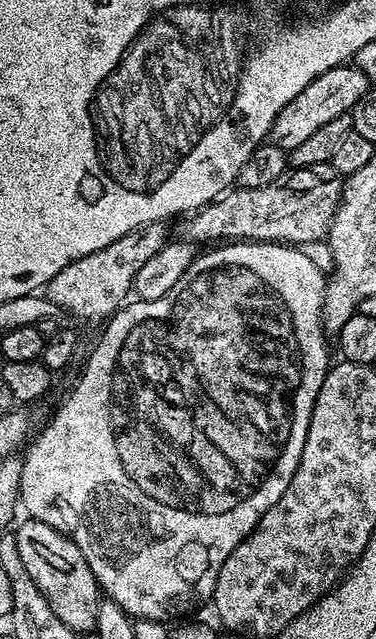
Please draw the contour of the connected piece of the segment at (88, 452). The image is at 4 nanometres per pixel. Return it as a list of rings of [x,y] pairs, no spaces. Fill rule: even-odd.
[[[225,243],[220,247],[210,249],[213,249],[210,253],[202,252],[193,260],[191,267],[187,267],[187,271],[183,271],[183,275],[177,280],[175,287],[171,287],[171,291],[167,291],[167,295],[163,295],[163,299],[130,300],[128,304],[118,309],[108,321],[104,322],[102,329],[105,330],[102,331],[101,338],[98,339],[97,346],[94,347],[93,354],[90,355],[89,362],[86,363],[85,370],[82,371],[81,378],[77,381],[77,386],[66,395],[65,402],[58,407],[57,414],[49,421],[49,426],[41,434],[38,435],[37,433],[28,442],[23,453],[19,501],[23,509],[29,512],[26,514],[32,520],[47,523],[47,527],[51,527],[63,536],[71,538],[79,547],[83,559],[87,559],[87,567],[91,567],[91,571],[96,575],[100,592],[108,600],[119,603],[119,607],[123,607],[123,611],[134,619],[146,617],[152,621],[168,622],[169,617],[177,617],[180,613],[195,608],[200,601],[208,602],[212,598],[213,588],[219,579],[219,571],[223,567],[227,555],[231,555],[231,551],[235,551],[235,547],[239,547],[242,539],[253,532],[253,529],[259,523],[259,519],[263,519],[263,515],[267,515],[267,511],[271,511],[271,507],[275,507],[275,503],[279,503],[279,495],[283,495],[283,491],[287,491],[287,483],[291,483],[291,479],[299,467],[299,459],[303,455],[303,443],[307,439],[307,427],[311,423],[311,411],[315,399],[319,395],[319,387],[323,387],[325,374],[331,368],[329,353],[325,350],[327,334],[321,315],[321,308],[325,302],[327,277],[324,272],[321,274],[320,267],[305,254],[308,252],[297,247],[290,247],[284,243]]]

